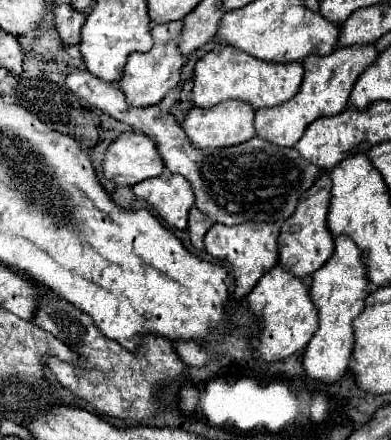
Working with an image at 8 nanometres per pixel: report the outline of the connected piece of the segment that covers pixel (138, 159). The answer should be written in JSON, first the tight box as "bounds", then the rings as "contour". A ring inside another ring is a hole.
{"bounds":[103,131,165,185],"contour":[[[125,131],[107,149],[103,173],[115,185],[135,185],[143,179],[159,177],[165,163],[153,139],[143,133]]]}

